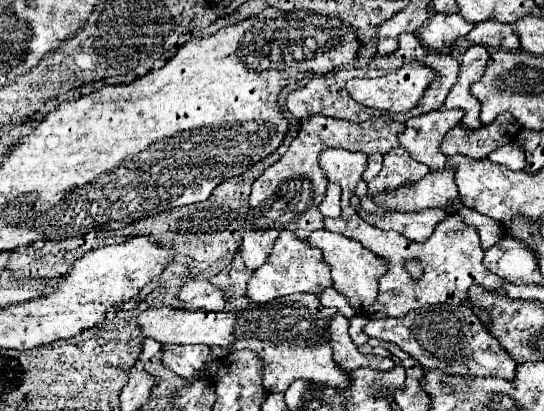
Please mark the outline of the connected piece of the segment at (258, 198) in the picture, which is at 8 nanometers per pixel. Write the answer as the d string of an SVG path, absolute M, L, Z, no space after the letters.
M313 114L307 122L303 122L299 136L289 146L287 154L267 168L253 184L253 192L249 196L251 210L251 226L245 226L245 238L241 244L245 266L251 270L257 270L269 256L273 242L279 236L281 230L295 232L301 240L307 240L313 230L323 228L323 214L319 212L319 204L325 198L327 190L327 176L323 176L323 170L319 166L319 152L323 148L345 148L353 152L363 154L383 154L395 148L397 134L403 132L405 124L391 120L387 114L369 118L367 122L347 122L347 120L335 120L321 114Z

